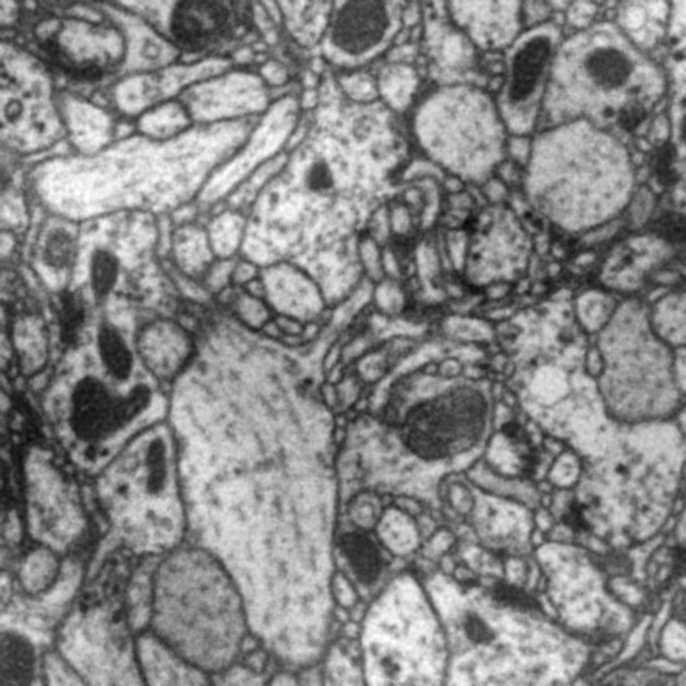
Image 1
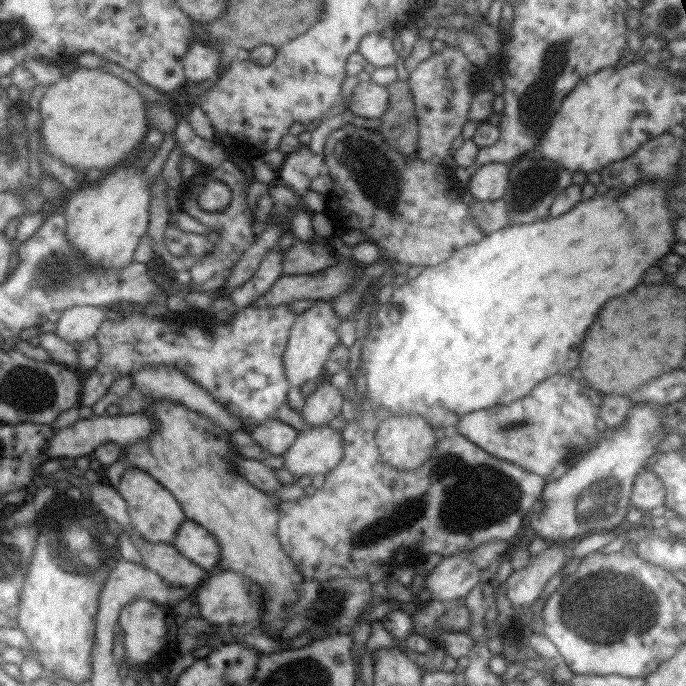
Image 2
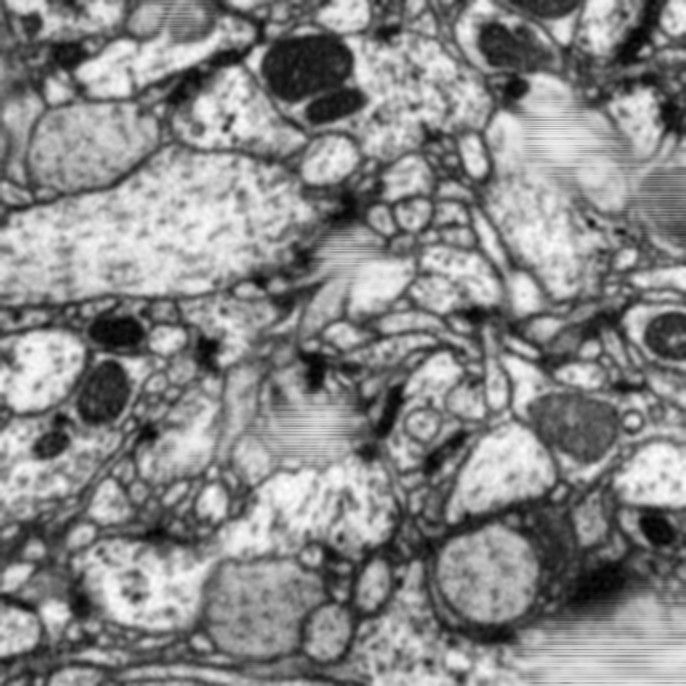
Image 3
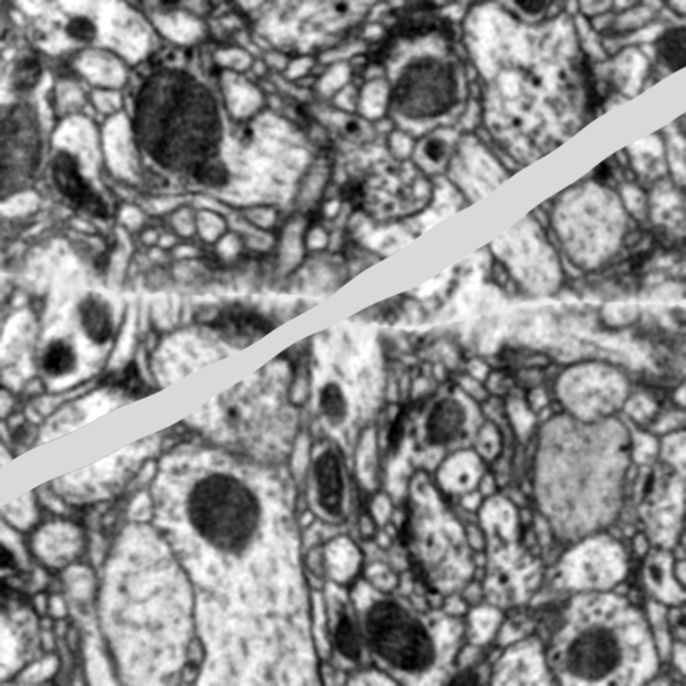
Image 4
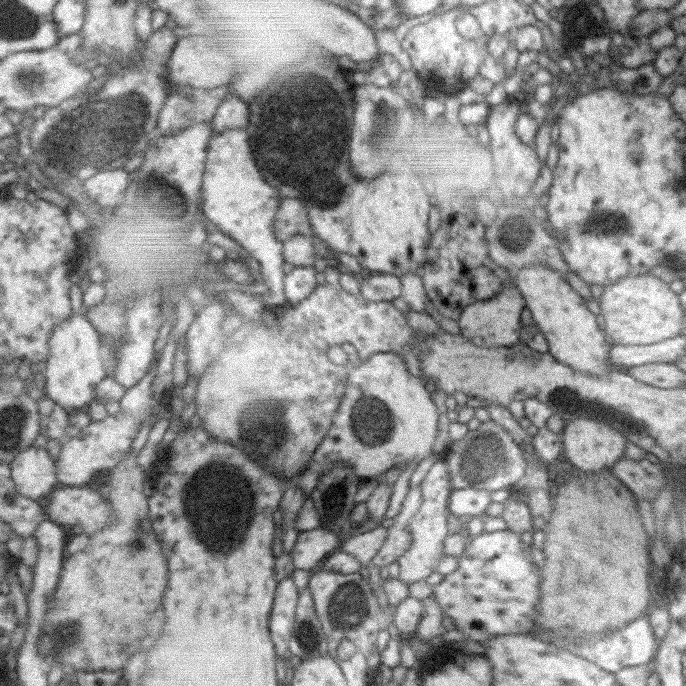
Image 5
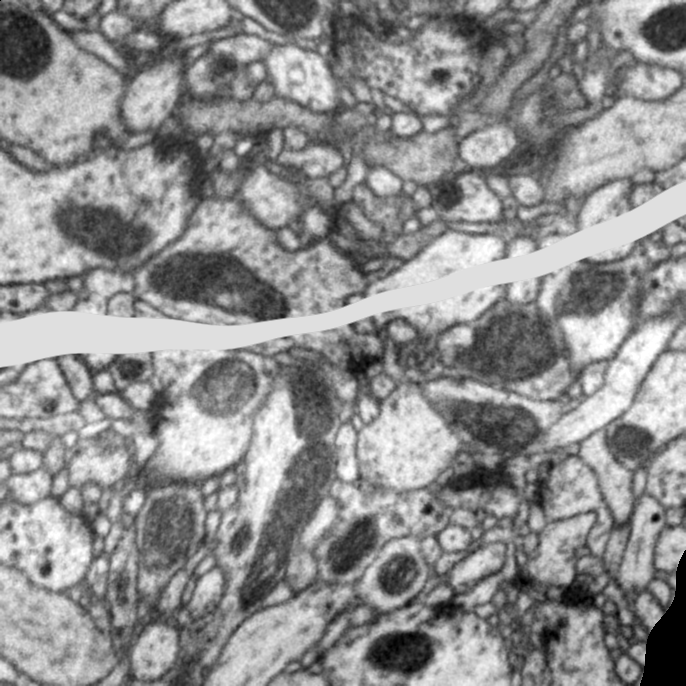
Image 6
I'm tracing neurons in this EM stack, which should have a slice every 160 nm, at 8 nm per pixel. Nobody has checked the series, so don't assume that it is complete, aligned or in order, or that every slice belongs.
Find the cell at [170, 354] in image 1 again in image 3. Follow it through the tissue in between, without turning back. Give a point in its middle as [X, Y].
[328, 160]

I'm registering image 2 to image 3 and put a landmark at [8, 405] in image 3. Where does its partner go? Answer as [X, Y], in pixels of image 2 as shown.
[616, 67]

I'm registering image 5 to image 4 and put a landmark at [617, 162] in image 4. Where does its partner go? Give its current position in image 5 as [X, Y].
[671, 249]

